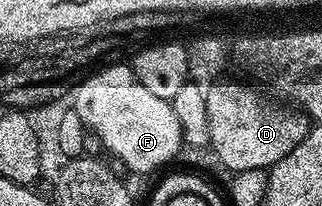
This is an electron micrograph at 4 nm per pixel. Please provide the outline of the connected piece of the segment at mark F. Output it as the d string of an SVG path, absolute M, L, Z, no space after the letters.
M126 65L126 67L106 67L103 71L98 71L95 75L90 75L78 87L78 92L75 93L74 99L72 98L72 106L76 109L76 113L80 113L82 118L82 125L86 128L87 132L92 133L127 167L130 171L154 171L157 167L162 167L165 163L170 163L178 155L178 150L183 150L184 144L182 141L182 130L180 129L180 121L176 121L176 113L172 109L169 99L161 99L155 97L149 89L144 89L144 85L140 85L140 81L134 75L133 66Z

